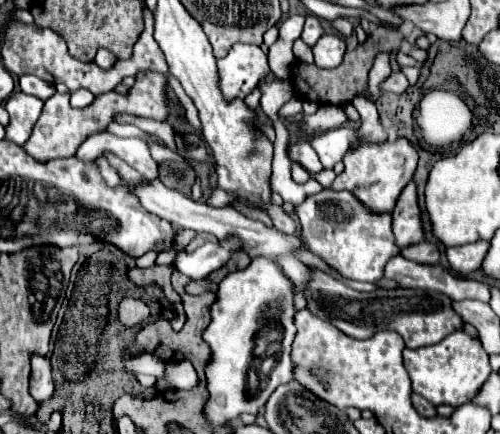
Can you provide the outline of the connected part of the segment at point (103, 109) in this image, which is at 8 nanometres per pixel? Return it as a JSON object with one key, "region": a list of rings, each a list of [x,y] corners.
{"region":[[[141,70],[135,76],[135,84],[129,88],[127,94],[117,94],[117,92],[107,92],[103,96],[97,96],[95,102],[83,110],[75,110],[69,106],[69,94],[55,94],[51,96],[45,106],[43,112],[37,120],[37,124],[33,126],[31,138],[23,144],[23,148],[27,150],[27,154],[31,154],[35,160],[45,162],[49,158],[65,158],[65,156],[73,156],[77,152],[77,148],[91,136],[97,132],[107,130],[107,126],[111,122],[115,122],[115,118],[119,114],[131,114],[131,116],[141,116],[141,118],[153,118],[153,120],[165,120],[171,112],[173,112],[173,102],[167,98],[165,94],[165,86],[167,86],[167,78],[163,74],[157,74],[155,70]]]}

